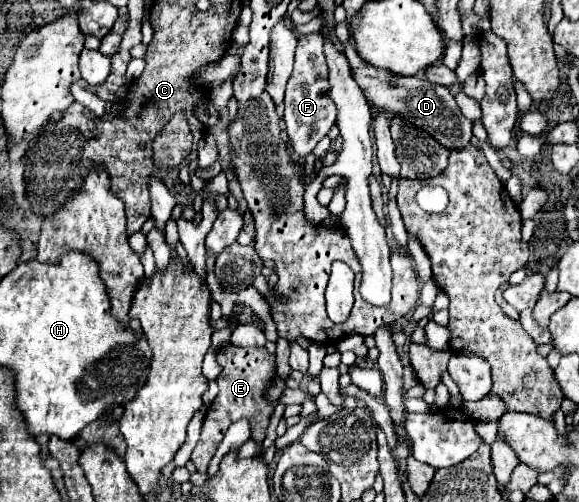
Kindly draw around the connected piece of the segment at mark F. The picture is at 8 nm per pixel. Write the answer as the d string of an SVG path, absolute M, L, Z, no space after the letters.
M319 33L303 35L295 51L293 73L287 81L285 115L283 115L287 123L289 143L299 157L307 157L335 123L337 109L327 93L329 93L329 83L327 83L327 63L323 55L323 37Z

